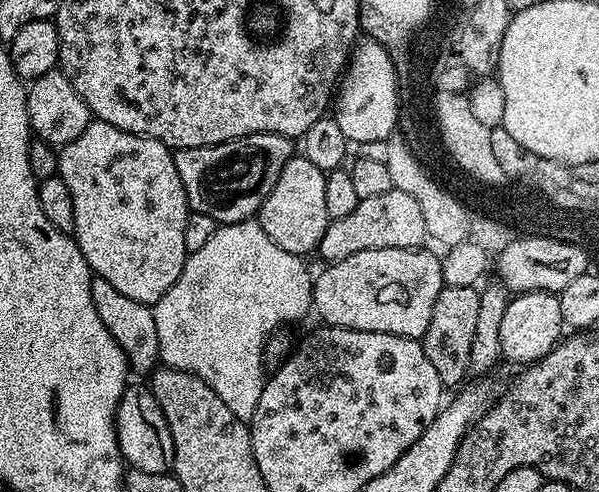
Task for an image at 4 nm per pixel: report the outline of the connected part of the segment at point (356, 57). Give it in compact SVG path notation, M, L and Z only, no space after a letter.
M369 36L356 40L355 48L347 58L347 68L343 71L333 101L333 116L337 127L341 127L351 143L364 145L387 141L396 132L399 124L399 95L393 60L385 47Z

